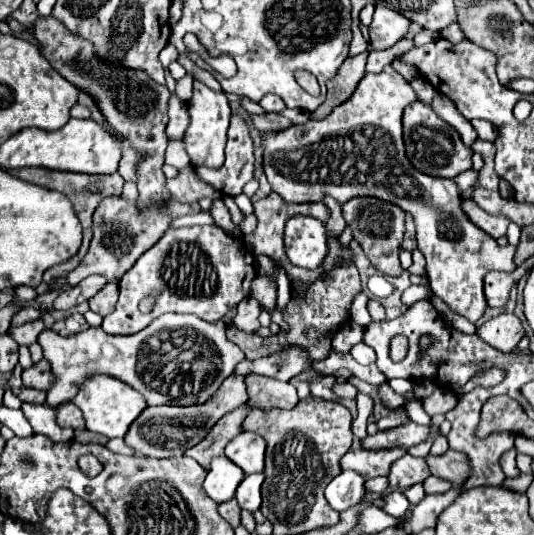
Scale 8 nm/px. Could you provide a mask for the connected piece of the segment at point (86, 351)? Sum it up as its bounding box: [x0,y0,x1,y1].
[38,313,243,407]

